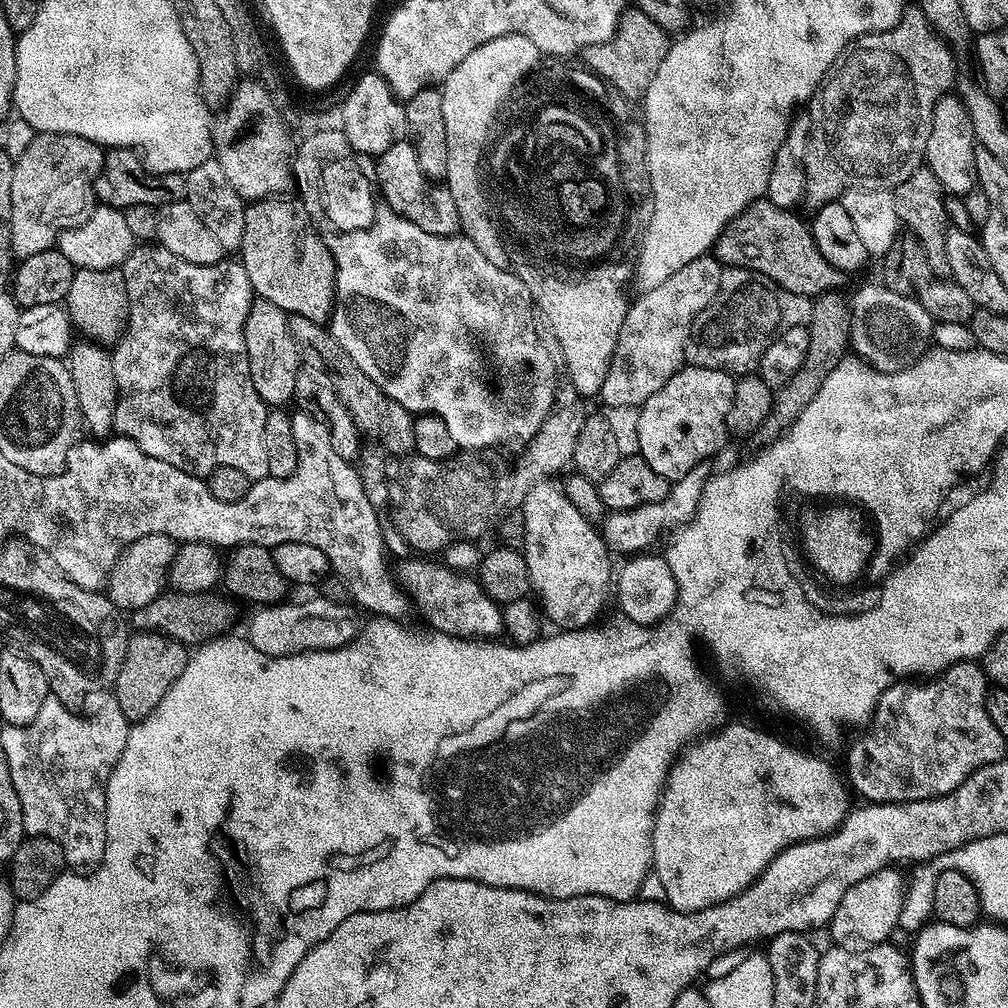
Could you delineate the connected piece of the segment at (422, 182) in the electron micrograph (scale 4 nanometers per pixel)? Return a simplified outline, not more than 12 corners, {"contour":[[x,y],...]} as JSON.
{"contour":[[411,139],[375,157],[390,210],[426,232],[460,232],[447,186],[422,174]]}

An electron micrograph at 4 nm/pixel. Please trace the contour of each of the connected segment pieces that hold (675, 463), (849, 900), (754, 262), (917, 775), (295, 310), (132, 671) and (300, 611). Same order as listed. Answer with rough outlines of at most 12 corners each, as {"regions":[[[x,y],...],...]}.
{"regions":[[[685,366],[639,407],[638,455],[670,482],[729,435],[736,380]],[[895,867],[862,878],[832,915],[833,941],[871,946],[900,922]],[[766,196],[720,232],[721,265],[791,293],[831,289],[809,225]],[[990,681],[881,696],[848,752],[868,802],[933,800],[1006,754]],[[303,203],[245,207],[252,291],[324,326],[336,263]],[[133,633],[114,683],[130,722],[149,716],[188,665],[187,645]],[[347,603],[255,609],[246,639],[267,656],[351,644]]]}

